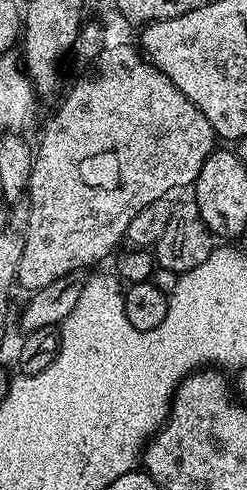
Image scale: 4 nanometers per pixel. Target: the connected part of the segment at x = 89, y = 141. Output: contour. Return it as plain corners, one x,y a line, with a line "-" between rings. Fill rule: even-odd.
117,43
114,47
102,46
100,55
96,56
97,72
89,75
86,79
81,79
69,91
69,96
61,103
61,108
53,115
53,120
45,127
45,132
41,135
41,140
36,140
35,154
33,156
33,168
31,169
31,181
27,198
29,200
29,220
27,221
27,233
25,234
25,244
23,245
23,257
19,257
17,266
18,288
26,287
26,292
32,293
59,281
59,277
84,272
84,267
89,267
92,263
97,263
100,259
105,259
109,254
112,256
118,250
117,242
120,244
127,233
127,225
151,201
159,201
166,198
169,191
177,191
180,187
192,188
199,177
199,169
203,169
203,161
215,149
215,136
211,129
211,121
199,113
199,109
171,81
161,70
148,62
136,46
128,47
125,43

